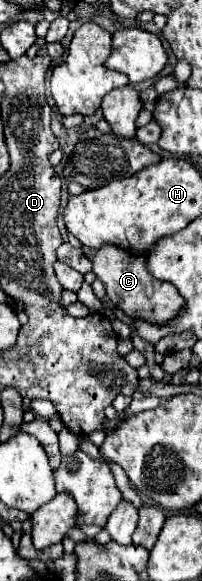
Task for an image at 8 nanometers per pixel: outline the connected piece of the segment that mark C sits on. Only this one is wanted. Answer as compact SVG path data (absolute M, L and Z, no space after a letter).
M103 244L99 252L87 252L87 248L81 250L93 262L93 274L105 284L111 302L117 308L121 308L127 316L141 316L151 322L163 324L175 318L177 312L181 310L183 306L181 294L169 282L157 280L149 274L149 270L145 268L145 256L131 256L129 252L123 252L123 248L115 248L115 244Z

